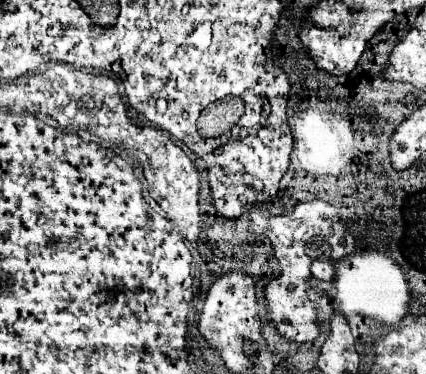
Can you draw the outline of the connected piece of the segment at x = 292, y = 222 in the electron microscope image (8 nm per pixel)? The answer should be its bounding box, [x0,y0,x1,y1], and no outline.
[247,200,347,342]

